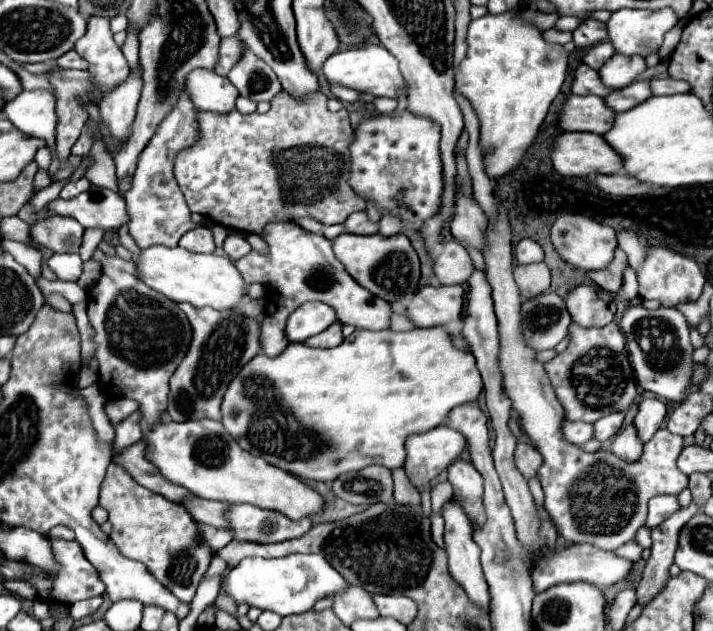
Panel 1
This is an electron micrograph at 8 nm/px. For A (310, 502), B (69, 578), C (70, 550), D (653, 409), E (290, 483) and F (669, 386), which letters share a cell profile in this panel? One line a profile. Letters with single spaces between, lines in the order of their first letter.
A E
B C
D
F

